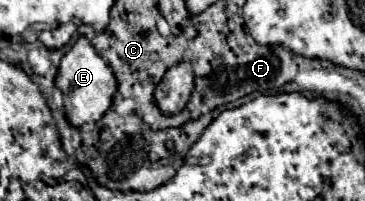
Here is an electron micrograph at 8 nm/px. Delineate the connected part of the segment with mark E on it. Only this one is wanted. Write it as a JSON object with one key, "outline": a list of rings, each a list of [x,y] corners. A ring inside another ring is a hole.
{"outline":[[[80,36],[76,44],[68,50],[68,54],[64,54],[64,58],[60,60],[54,86],[64,96],[62,110],[66,120],[76,128],[88,122],[98,122],[102,114],[112,106],[112,96],[116,92],[116,80],[110,66],[94,52],[94,46],[84,36]]]}

